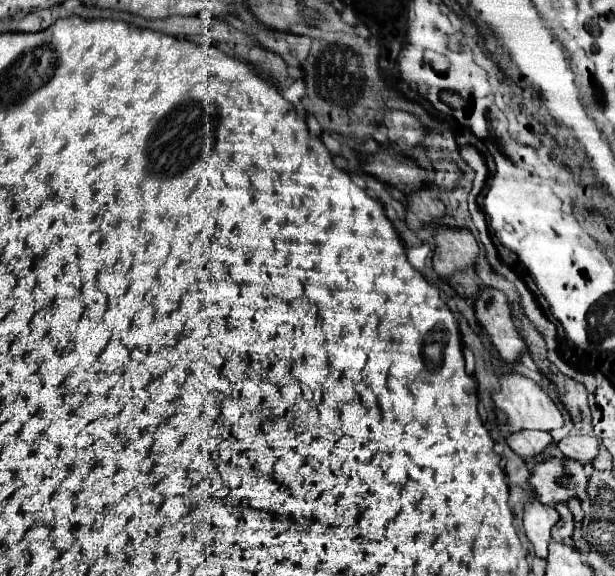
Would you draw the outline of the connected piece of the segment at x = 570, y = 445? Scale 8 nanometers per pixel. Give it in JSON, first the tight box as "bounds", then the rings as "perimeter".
{"bounds":[558,435,598,463],"perimeter":[[[570,435],[558,443],[558,449],[580,463],[592,463],[598,457],[598,439],[590,435]]]}

